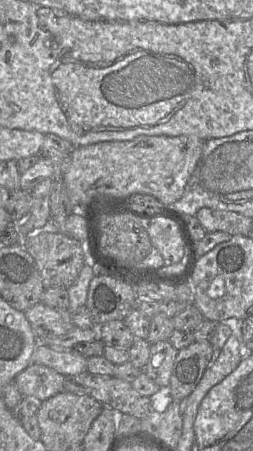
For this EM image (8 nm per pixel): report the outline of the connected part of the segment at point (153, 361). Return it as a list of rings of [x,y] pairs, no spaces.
[[[169,340],[159,341],[151,345],[150,354],[143,372],[159,387],[169,386],[174,360],[178,350]]]

